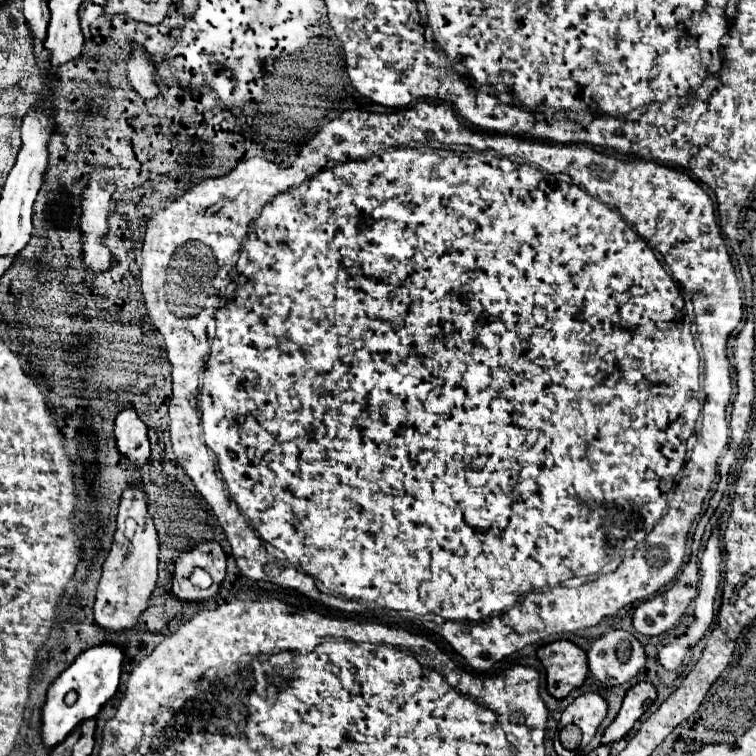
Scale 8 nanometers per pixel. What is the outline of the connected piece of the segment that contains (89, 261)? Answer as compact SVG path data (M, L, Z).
M102 166L102 168L96 168L88 174L88 182L82 190L82 216L78 220L78 228L80 228L80 234L82 234L82 262L84 262L84 268L94 272L94 274L104 274L112 268L112 252L104 246L104 236L108 234L108 212L110 212L110 198L116 190L116 184L114 184L114 172L112 168L108 166Z

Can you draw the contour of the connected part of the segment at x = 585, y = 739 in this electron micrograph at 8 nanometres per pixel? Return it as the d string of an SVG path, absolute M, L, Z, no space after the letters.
M596 692L582 694L562 712L558 728L564 728L568 724L576 724L582 730L580 744L586 746L592 740L592 736L596 734L596 728L604 720L606 712L608 712L608 704L600 694L596 694Z

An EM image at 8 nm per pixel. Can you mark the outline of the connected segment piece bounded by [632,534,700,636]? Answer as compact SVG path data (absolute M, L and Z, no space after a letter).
M694 534L692 542L692 556L688 564L684 566L678 582L674 582L666 592L656 594L654 598L642 602L634 610L634 630L644 634L644 636L660 636L674 628L678 620L682 618L684 610L688 604L696 598L698 590L698 562L696 562L696 552L700 548L700 536Z

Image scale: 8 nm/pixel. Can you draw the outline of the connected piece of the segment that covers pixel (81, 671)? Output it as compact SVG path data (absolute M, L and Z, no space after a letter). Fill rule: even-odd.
M102 644L94 646L86 652L82 652L70 668L66 668L48 688L46 702L42 706L42 718L40 718L40 736L44 748L50 752L54 746L58 746L78 724L84 720L90 720L98 714L98 710L116 694L118 680L120 680L120 668L122 668L122 650L114 644ZM68 692L76 692L78 700L72 706L66 706L64 696Z

